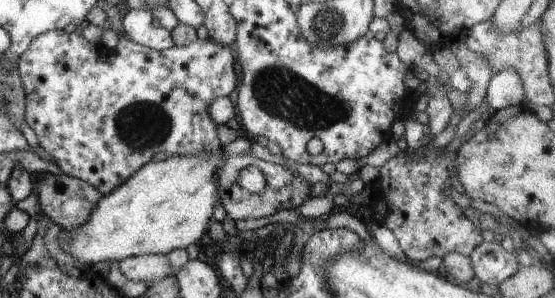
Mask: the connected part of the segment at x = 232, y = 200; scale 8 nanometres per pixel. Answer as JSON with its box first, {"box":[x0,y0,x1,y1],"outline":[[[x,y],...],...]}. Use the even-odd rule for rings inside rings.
{"box":[216,153,313,221],"outline":[[[249,153],[233,156],[225,155],[218,162],[216,182],[218,184],[218,196],[226,210],[226,216],[234,221],[239,219],[247,220],[247,218],[267,218],[267,216],[275,214],[277,211],[285,209],[299,211],[301,204],[311,197],[311,188],[313,186],[299,173],[294,173],[291,169],[280,164],[262,161]],[[247,166],[257,166],[265,174],[265,178],[267,178],[265,192],[251,194],[251,192],[247,192],[245,188],[241,188],[237,184],[237,174]]]}

